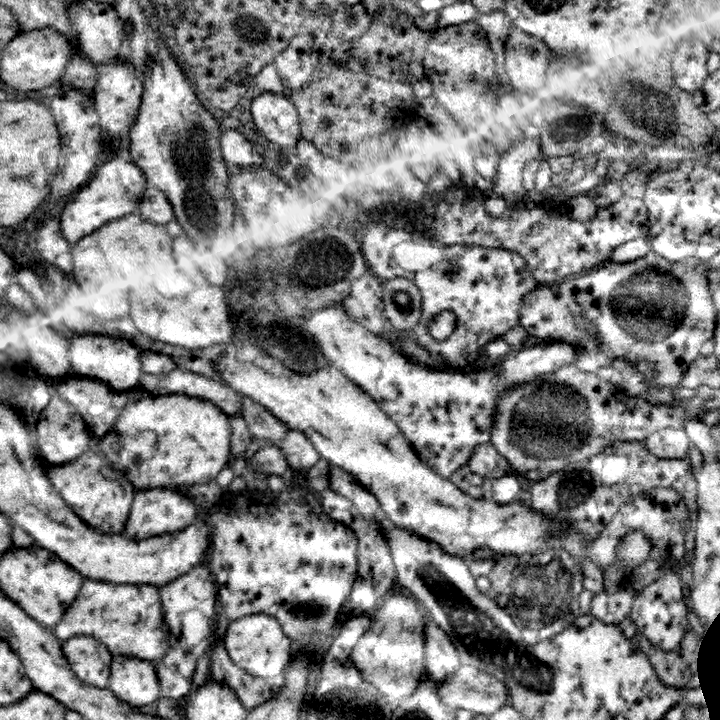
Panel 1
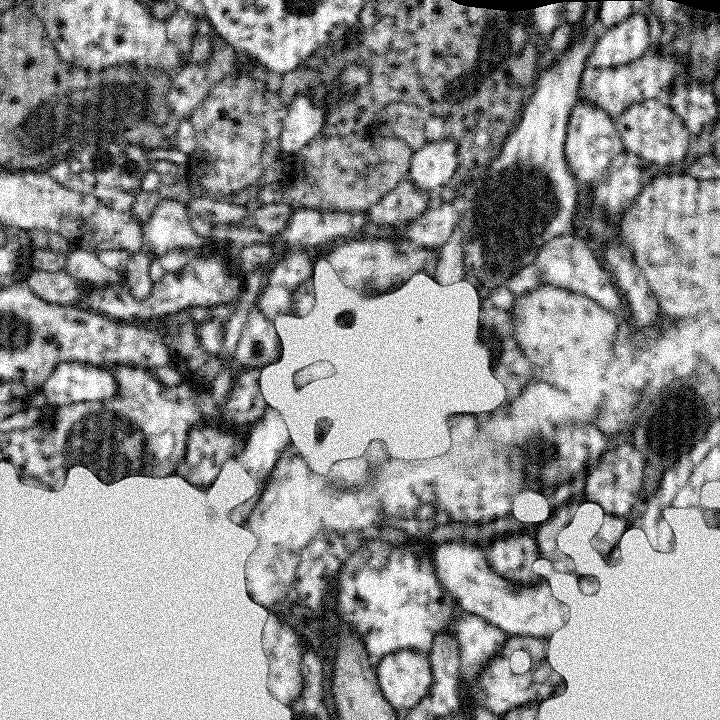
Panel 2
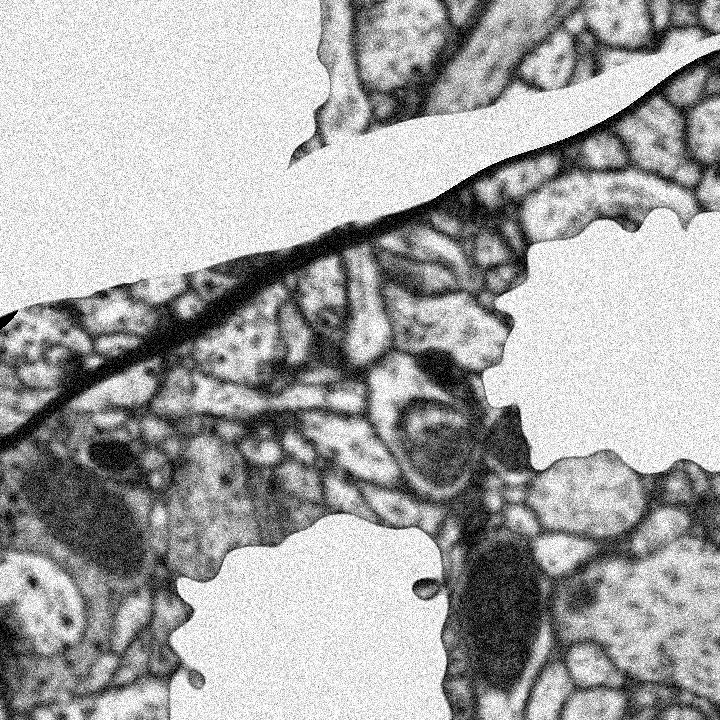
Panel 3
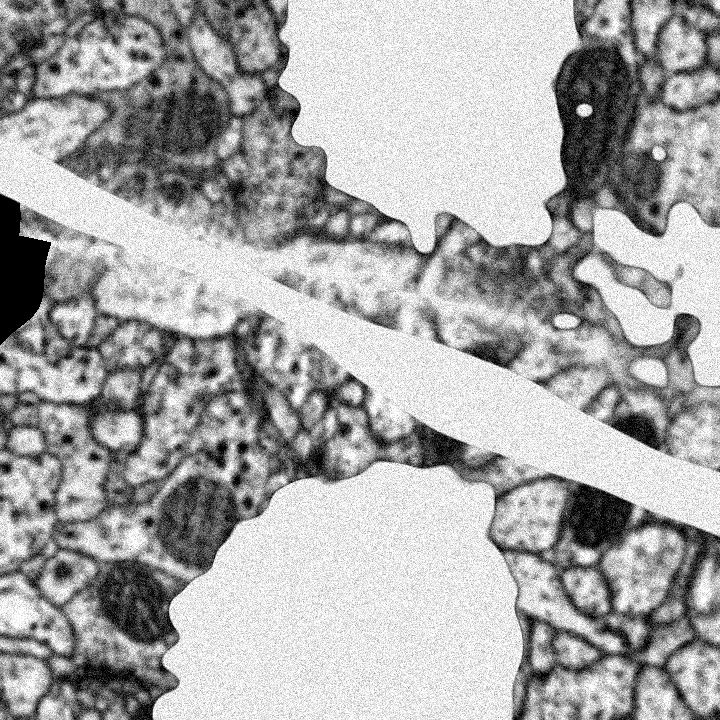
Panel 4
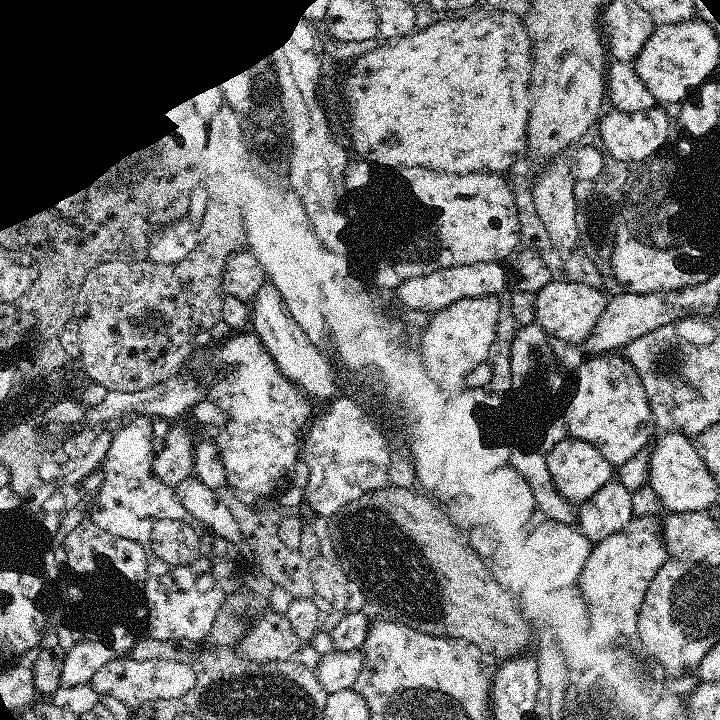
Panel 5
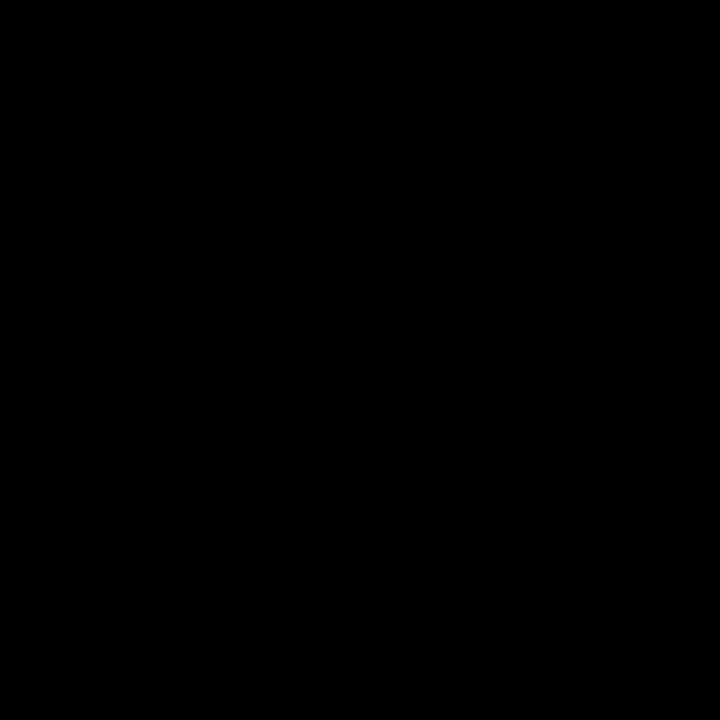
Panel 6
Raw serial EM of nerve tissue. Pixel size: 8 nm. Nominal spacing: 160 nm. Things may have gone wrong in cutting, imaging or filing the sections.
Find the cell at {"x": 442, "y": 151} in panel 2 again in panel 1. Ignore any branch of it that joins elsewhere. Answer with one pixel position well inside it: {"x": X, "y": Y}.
{"x": 275, "y": 117}

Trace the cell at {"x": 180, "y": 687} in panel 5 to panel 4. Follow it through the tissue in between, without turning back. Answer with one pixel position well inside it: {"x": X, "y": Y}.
{"x": 85, "y": 464}

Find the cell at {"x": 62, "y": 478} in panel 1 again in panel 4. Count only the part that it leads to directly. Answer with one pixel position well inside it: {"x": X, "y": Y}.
{"x": 640, "y": 572}

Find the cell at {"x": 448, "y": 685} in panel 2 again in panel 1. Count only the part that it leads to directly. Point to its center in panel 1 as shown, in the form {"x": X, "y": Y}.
{"x": 251, "y": 690}

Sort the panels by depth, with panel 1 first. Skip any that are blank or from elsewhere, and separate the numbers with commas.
1, 2, 3, 4, 5

